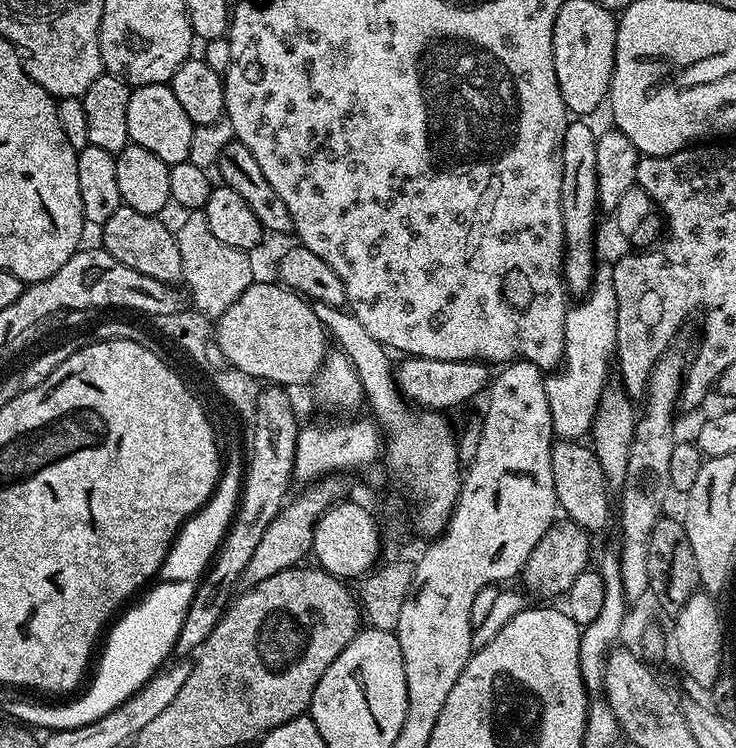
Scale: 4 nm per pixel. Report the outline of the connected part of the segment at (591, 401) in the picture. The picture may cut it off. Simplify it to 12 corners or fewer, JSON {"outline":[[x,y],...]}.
{"outline":[[611,267],[566,314],[544,381],[552,430],[591,433],[616,355]]}

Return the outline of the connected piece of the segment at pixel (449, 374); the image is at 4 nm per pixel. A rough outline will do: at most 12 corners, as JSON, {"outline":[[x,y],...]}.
{"outline":[[410,356],[394,368],[405,400],[447,413],[481,395],[489,365]]}

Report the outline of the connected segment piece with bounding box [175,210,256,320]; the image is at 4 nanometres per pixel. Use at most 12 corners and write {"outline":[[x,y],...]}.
{"outline":[[203,211],[176,233],[193,307],[217,320],[255,283]]}

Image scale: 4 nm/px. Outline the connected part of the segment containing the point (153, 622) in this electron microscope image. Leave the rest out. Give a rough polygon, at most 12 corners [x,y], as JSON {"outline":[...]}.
{"outline":[[153,583],[103,641],[85,696],[16,700],[21,725],[93,724],[173,655],[196,584]]}

